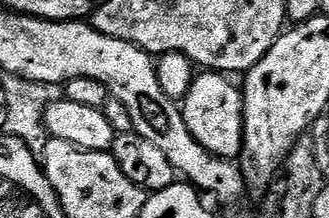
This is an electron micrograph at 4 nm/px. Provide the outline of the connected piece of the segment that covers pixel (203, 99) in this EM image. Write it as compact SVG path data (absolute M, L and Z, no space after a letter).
M204 70L196 74L189 93L181 101L181 110L189 133L211 155L235 161L243 154L243 92L240 84L231 79L234 78L218 71Z

